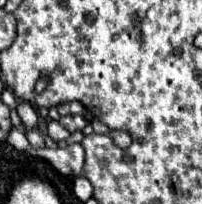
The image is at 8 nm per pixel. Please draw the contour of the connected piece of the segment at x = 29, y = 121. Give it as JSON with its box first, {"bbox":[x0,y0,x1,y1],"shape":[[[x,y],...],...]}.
{"bbox":[16,101,38,129],"shape":[[[20,101],[20,105],[18,105],[16,111],[18,111],[18,115],[20,115],[20,119],[22,119],[22,123],[24,123],[26,129],[32,129],[32,127],[36,125],[36,121],[38,121],[38,111],[36,111],[36,107],[34,107],[32,103]]]}

